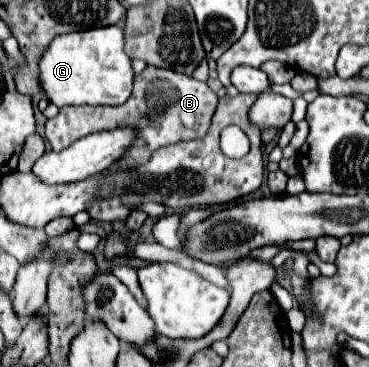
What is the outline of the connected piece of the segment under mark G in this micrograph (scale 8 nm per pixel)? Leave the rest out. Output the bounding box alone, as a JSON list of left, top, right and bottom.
[39,24,133,106]

